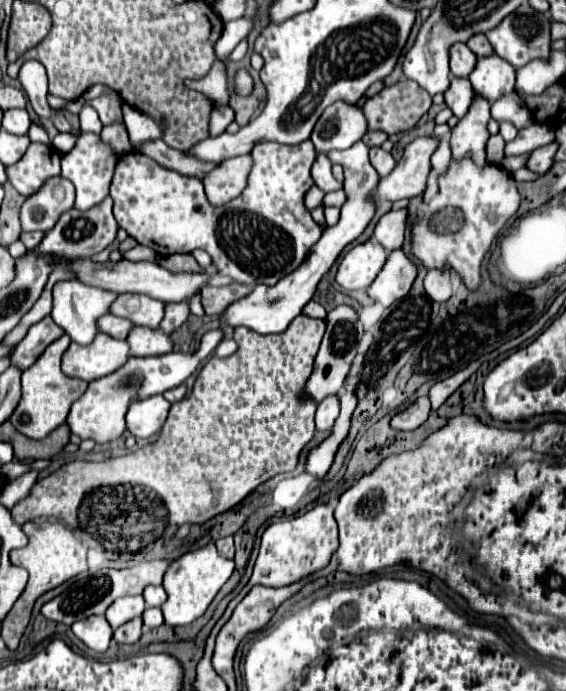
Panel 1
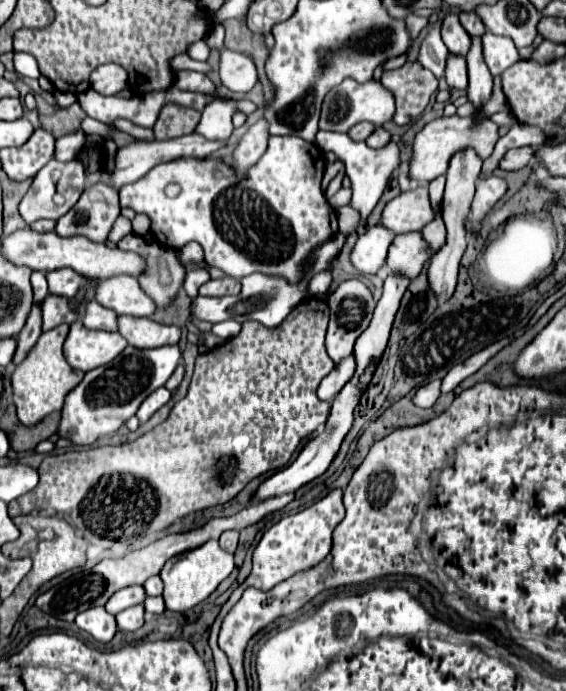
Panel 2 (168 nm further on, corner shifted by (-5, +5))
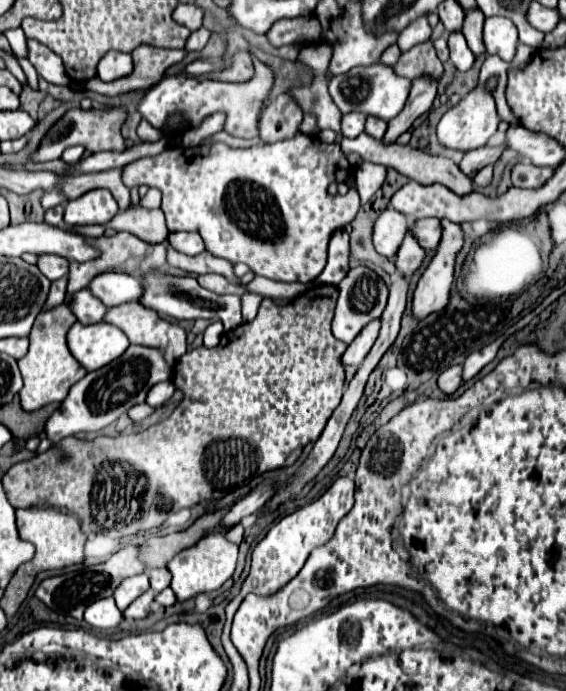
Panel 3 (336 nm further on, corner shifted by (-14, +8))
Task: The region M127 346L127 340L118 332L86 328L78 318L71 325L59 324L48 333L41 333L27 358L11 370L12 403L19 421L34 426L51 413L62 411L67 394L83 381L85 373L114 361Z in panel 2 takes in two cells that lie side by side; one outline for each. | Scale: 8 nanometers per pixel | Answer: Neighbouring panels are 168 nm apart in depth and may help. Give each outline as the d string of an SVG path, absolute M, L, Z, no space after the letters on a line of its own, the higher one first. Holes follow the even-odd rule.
M78 318L70 325L63 353L67 363L84 373L109 364L122 354L127 340L118 332L86 328Z
M59 324L48 333L41 333L41 337L27 358L11 370L12 403L16 406L17 417L25 426L38 425L51 413L62 411L66 396L83 381L85 373L72 368L64 358L63 346L69 335L70 325Z

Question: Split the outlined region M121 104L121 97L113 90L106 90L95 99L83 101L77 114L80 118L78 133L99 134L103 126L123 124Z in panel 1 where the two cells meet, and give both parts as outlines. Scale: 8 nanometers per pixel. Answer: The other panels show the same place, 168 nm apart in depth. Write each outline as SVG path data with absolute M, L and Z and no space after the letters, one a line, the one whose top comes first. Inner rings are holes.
M106 90L102 95L88 102L97 111L103 126L123 124L122 100L115 91Z
M83 101L82 108L77 114L80 121L80 130L78 133L95 133L102 131L103 123L100 121L97 111L89 105L88 101Z

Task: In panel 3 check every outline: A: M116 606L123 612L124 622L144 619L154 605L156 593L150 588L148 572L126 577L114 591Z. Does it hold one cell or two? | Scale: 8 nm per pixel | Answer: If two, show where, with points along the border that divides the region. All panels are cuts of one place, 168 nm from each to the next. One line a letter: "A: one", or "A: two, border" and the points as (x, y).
A: two, border (149, 588), (140, 594), (123, 612)

